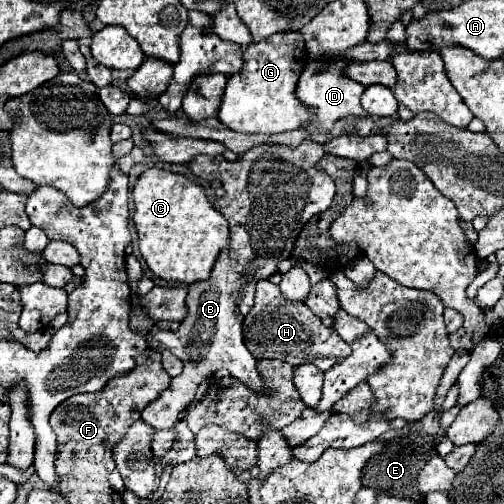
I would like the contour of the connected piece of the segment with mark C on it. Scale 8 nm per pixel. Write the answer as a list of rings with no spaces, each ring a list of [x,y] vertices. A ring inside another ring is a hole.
[[[150,167],[136,181],[132,195],[138,249],[150,271],[164,281],[178,281],[182,285],[208,279],[216,257],[228,247],[230,229],[226,217],[216,211],[204,187],[186,175]]]

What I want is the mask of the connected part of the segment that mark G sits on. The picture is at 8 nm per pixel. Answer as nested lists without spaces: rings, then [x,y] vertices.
[[[300,31],[274,33],[260,43],[250,43],[244,49],[242,71],[228,77],[218,119],[238,133],[264,135],[294,131],[302,125],[308,125],[316,113],[314,109],[308,109],[308,105],[300,105],[300,101],[296,101],[296,83],[304,67],[304,59],[296,55],[302,55],[302,47],[304,41]]]

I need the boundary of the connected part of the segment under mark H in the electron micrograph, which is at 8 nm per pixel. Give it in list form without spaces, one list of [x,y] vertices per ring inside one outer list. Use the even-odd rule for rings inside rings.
[[[260,279],[256,283],[256,299],[244,317],[244,345],[256,359],[280,359],[290,365],[314,363],[320,371],[344,361],[352,351],[334,329],[328,329],[304,303],[292,303],[282,297],[278,285]],[[268,293],[268,305],[266,305]]]

